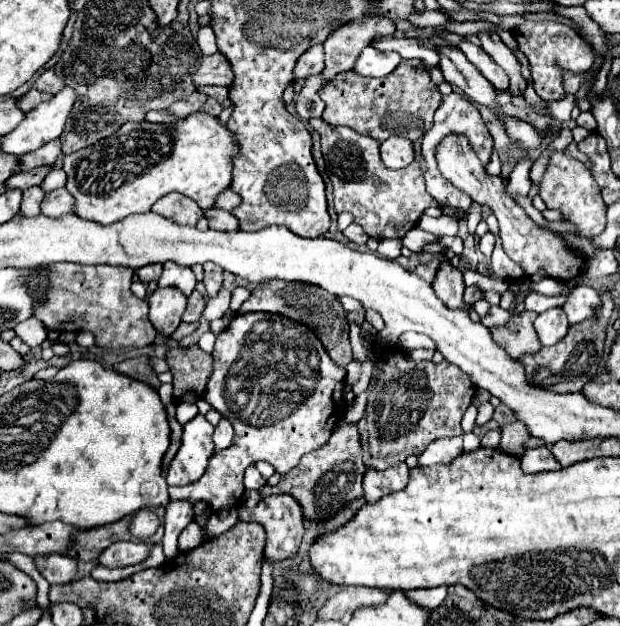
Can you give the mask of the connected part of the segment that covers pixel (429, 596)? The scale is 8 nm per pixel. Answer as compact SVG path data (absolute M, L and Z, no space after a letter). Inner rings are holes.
M442 586L442 588L432 588L432 590L410 590L406 596L410 600L414 600L416 604L432 610L432 608L438 608L440 602L446 598L448 590Z

